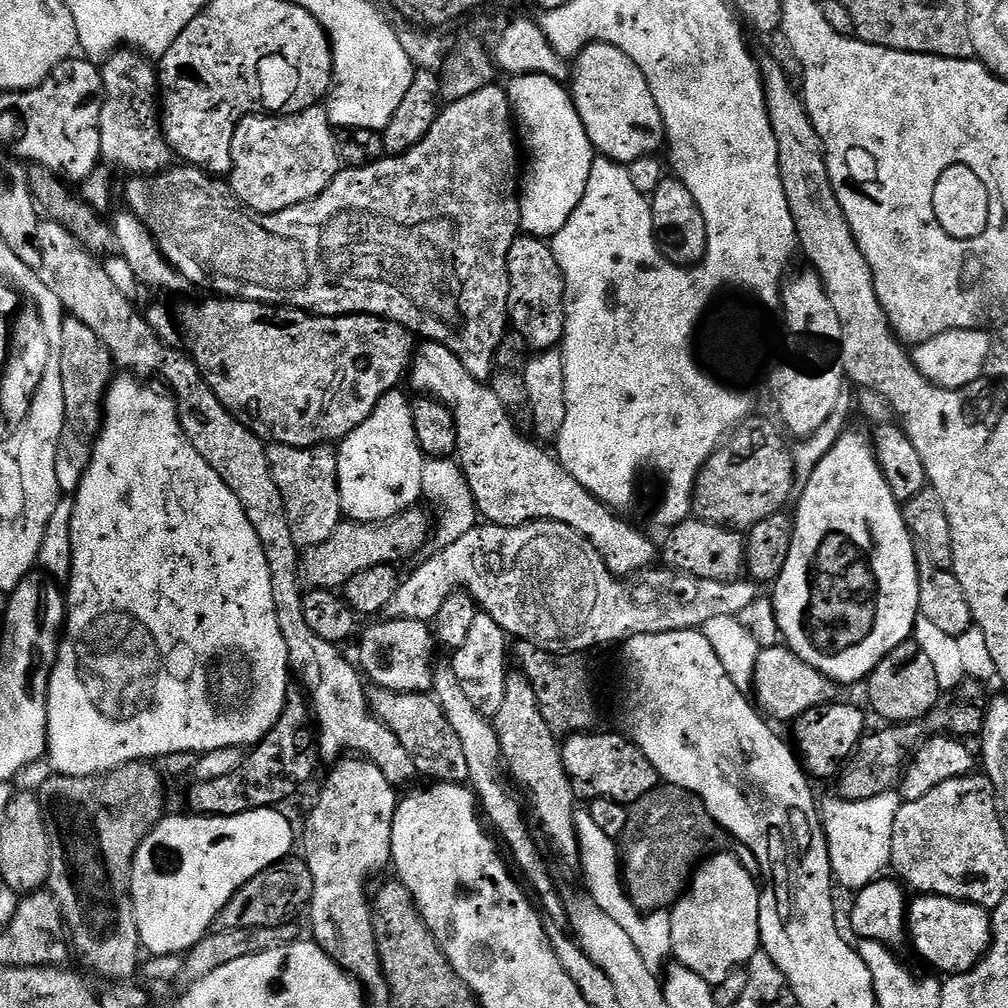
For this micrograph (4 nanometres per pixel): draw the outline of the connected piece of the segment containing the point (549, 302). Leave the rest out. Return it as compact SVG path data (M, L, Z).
M521 234L517 236L514 246L510 246L508 259L510 274L510 298L508 314L513 329L526 341L529 349L537 353L555 349L564 339L564 275L552 253L552 245L547 239L539 236Z

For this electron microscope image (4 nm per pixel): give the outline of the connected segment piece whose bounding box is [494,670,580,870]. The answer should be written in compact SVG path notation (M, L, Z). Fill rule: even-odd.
M519 670L509 671L508 677L506 678L506 694L502 698L502 707L498 709L498 714L496 715L496 717L494 717L494 723L496 726L496 733L498 734L498 742L502 746L502 754L504 755L507 775L511 777L513 781L515 781L514 779L516 779L517 782L520 783L526 791L528 791L528 796L530 799L532 799L532 808L530 804L530 812L531 815L534 817L534 820L534 815L536 815L537 821L535 820L535 823L538 825L538 828L538 823L540 823L541 829L539 828L539 831L542 833L542 836L542 831L544 831L545 837L543 836L543 839L546 841L546 844L546 839L548 839L548 844L550 847L552 847L552 852L554 855L556 855L556 860L558 863L561 864L562 867L573 868L573 870L579 869L580 847L578 846L578 834L576 833L576 827L574 826L574 814L578 810L578 797L574 794L574 790L572 789L572 783L570 782L570 778L568 777L568 775L566 774L566 770L564 769L562 754L560 753L560 749L562 747L561 741L558 739L556 733L550 730L550 726L546 726L546 718L542 718L542 710L540 709L540 703L538 702L538 694L534 690L534 686L532 685L532 683L528 680L528 677L525 676L523 672Z

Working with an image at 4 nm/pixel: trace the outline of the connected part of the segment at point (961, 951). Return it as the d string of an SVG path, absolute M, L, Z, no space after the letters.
M920 894L915 899L908 906L906 932L921 958L948 976L960 976L979 966L992 945L989 909L968 904L965 900L951 900L948 896Z

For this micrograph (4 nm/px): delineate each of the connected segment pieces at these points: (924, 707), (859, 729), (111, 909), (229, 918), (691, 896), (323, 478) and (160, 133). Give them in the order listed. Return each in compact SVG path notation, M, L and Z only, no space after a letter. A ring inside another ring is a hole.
M914 642L890 650L890 654L886 654L886 658L882 658L882 662L878 662L878 666L868 676L866 687L868 687L869 704L867 707L869 709L872 707L884 719L884 722L892 726L923 721L935 710L936 705L942 699L942 689L938 686L938 677L934 675L934 666L930 662L929 656L922 651L922 646L918 646Z
M829 702L802 714L791 725L794 751L805 773L813 781L839 777L844 765L856 755L861 738L866 735L864 728L865 709L856 704L836 704ZM796 739L796 740L795 740ZM816 779L816 780L815 780Z
M152 762L123 764L113 772L102 772L98 776L52 774L49 777L38 788L46 834L50 838L47 891L58 902L64 916L74 956L80 959L79 967L104 982L131 981L142 963L138 918L132 901L132 863L140 843L165 815L165 777L160 775L159 767Z
M302 858L281 860L280 863L270 865L254 878L250 878L250 882L242 885L234 894L234 898L230 898L230 902L226 902L226 906L220 911L215 927L238 930L283 928L292 922L303 908L305 911L311 905L313 894L314 878L305 860Z
M733 854L709 856L696 870L687 892L672 905L668 922L668 934L675 963L694 970L698 978L713 986L720 984L731 972L743 969L750 958L754 958L760 947L760 898L761 885L756 885L748 868Z
M269 443L268 465L274 482L282 494L286 506L286 518L290 522L290 534L297 548L303 550L318 546L338 530L344 511L340 501L338 462L331 447L291 448L285 444Z
M121 50L103 61L102 75L104 105L100 111L99 155L104 155L109 165L117 164L122 171L132 172L128 174L165 171L173 163L174 151L164 136L157 65L135 50Z

